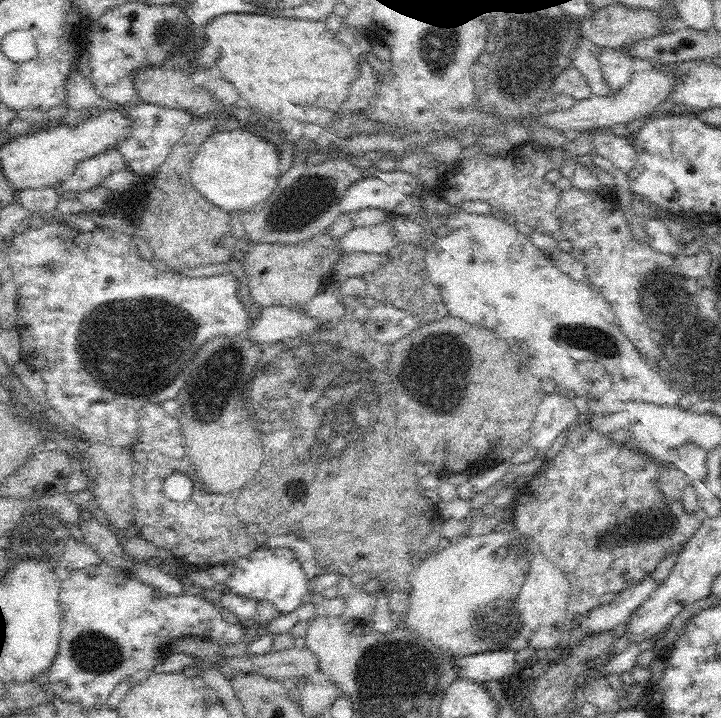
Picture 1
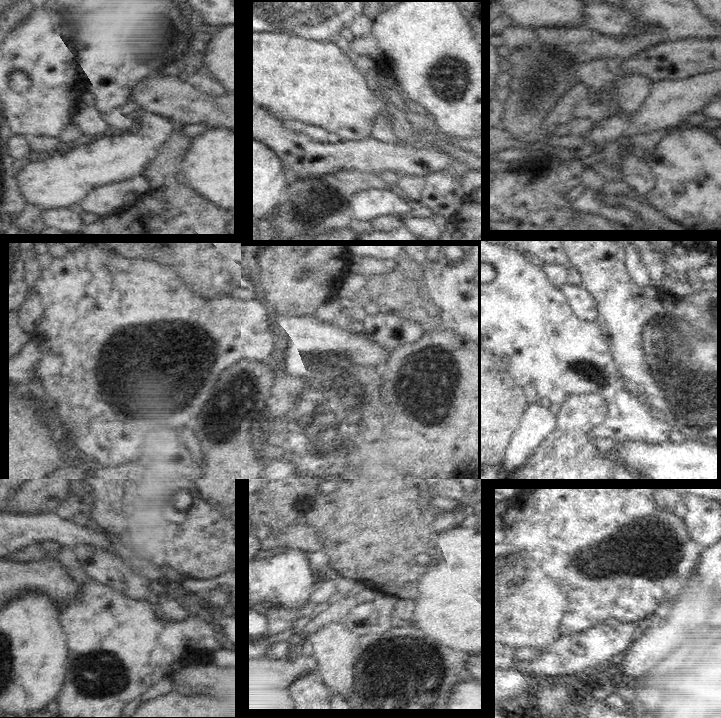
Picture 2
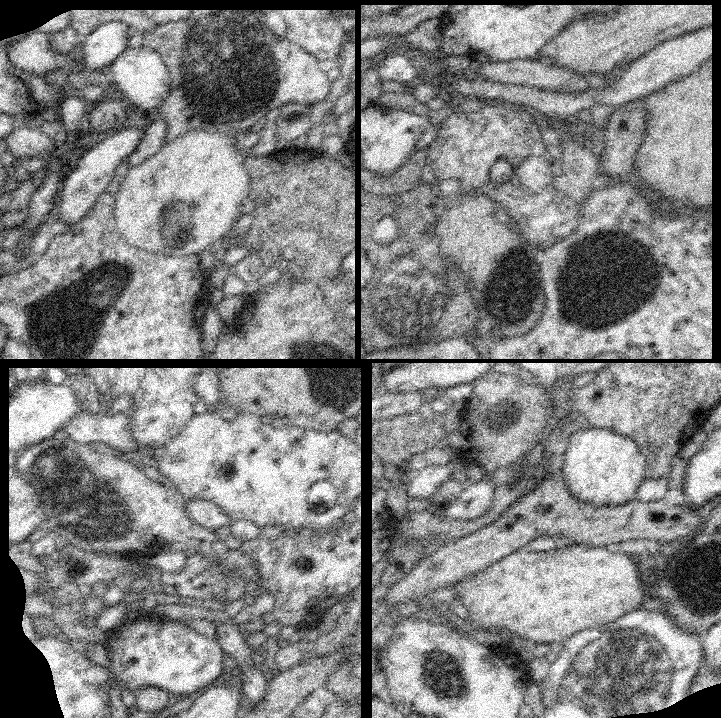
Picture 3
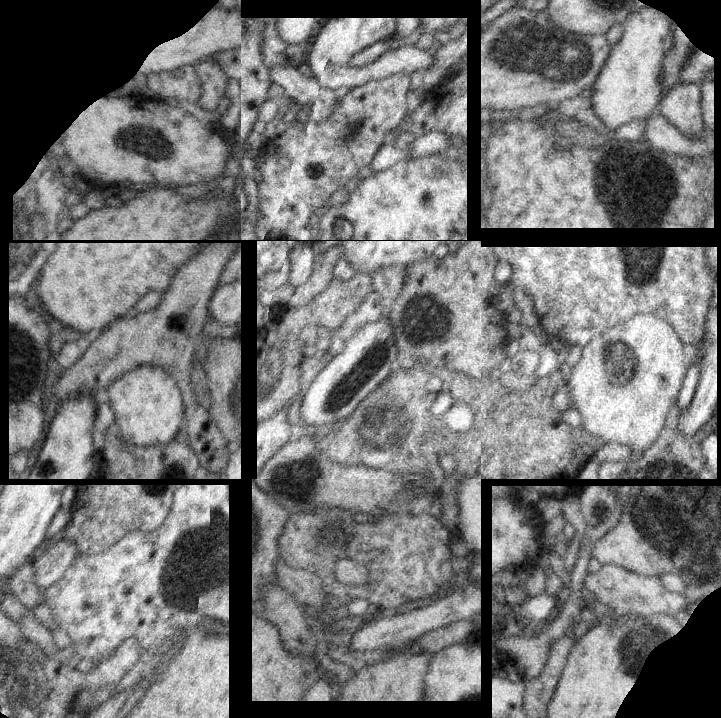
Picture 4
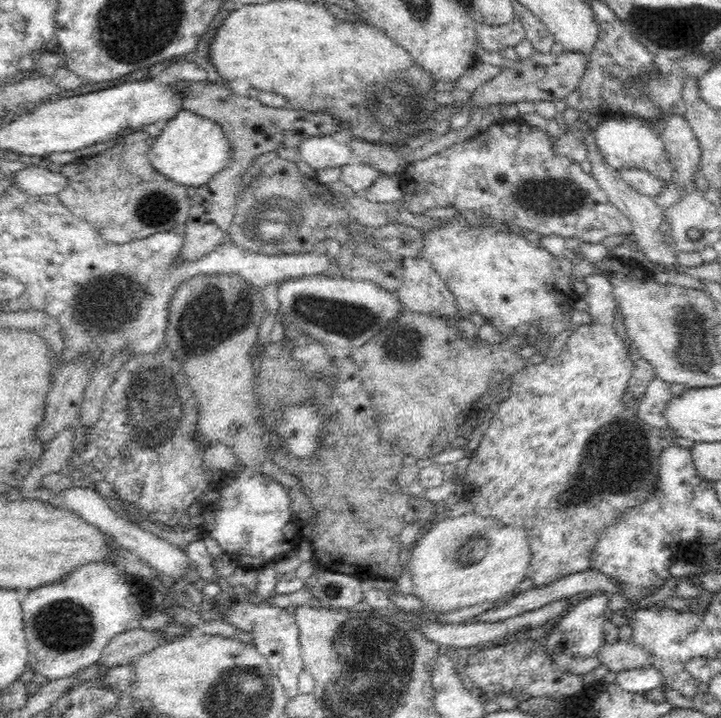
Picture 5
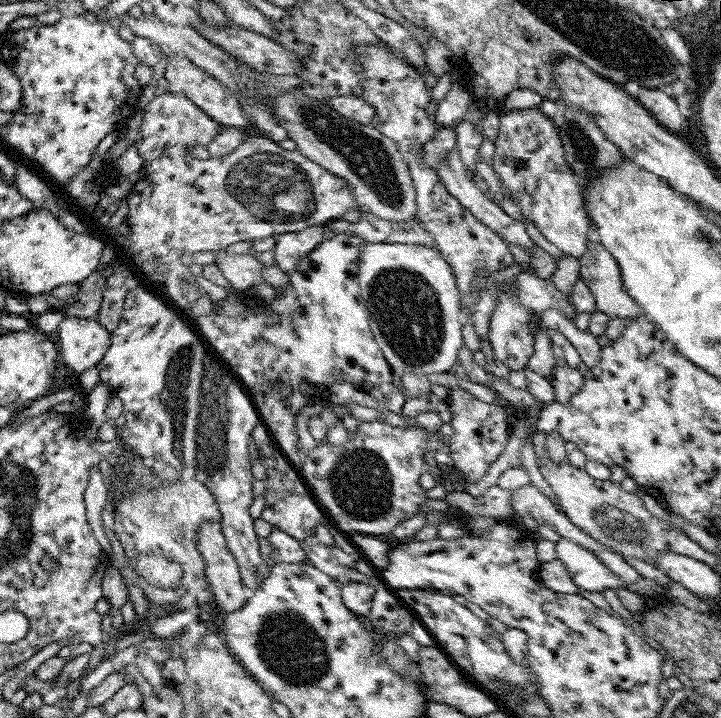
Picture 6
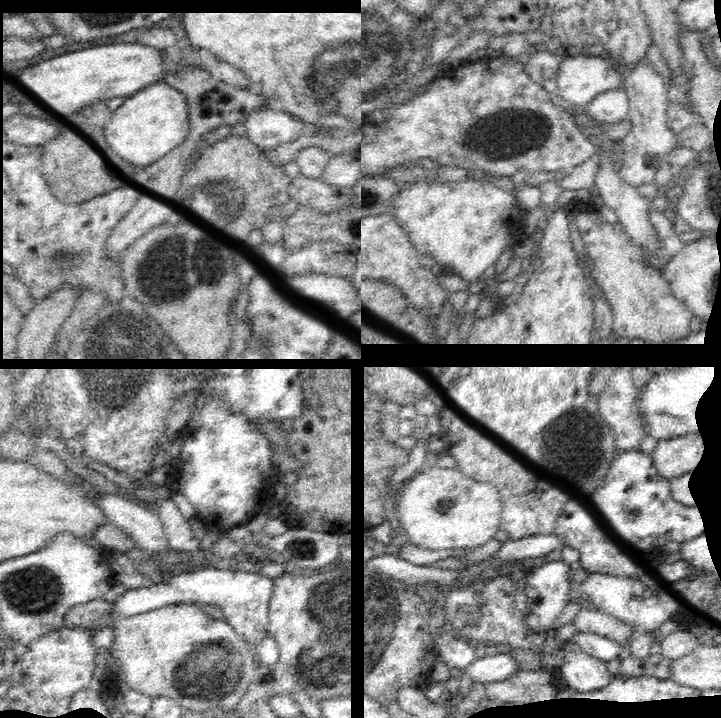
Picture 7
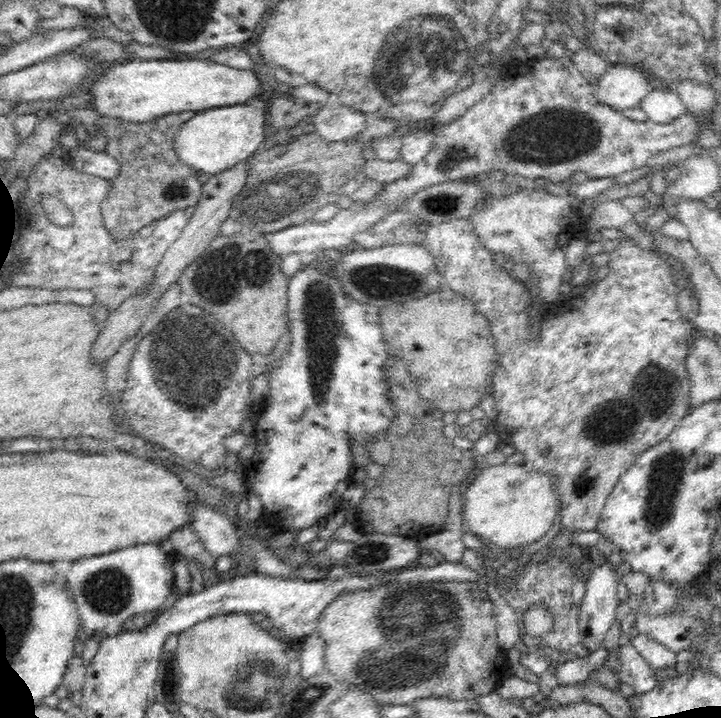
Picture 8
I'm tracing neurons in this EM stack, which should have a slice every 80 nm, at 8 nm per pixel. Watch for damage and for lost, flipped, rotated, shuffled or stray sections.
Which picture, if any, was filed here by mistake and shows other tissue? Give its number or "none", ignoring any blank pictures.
6

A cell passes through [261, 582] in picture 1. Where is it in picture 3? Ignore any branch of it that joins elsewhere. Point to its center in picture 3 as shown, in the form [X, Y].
[383, 137]

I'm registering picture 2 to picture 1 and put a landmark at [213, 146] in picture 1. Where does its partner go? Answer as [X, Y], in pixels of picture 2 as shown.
[203, 142]

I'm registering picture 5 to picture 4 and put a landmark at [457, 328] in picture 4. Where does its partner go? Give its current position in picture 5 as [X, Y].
[414, 382]

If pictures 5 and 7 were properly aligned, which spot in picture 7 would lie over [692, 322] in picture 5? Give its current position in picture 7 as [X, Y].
[647, 256]

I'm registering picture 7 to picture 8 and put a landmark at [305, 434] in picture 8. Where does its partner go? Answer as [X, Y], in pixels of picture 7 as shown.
[228, 432]

